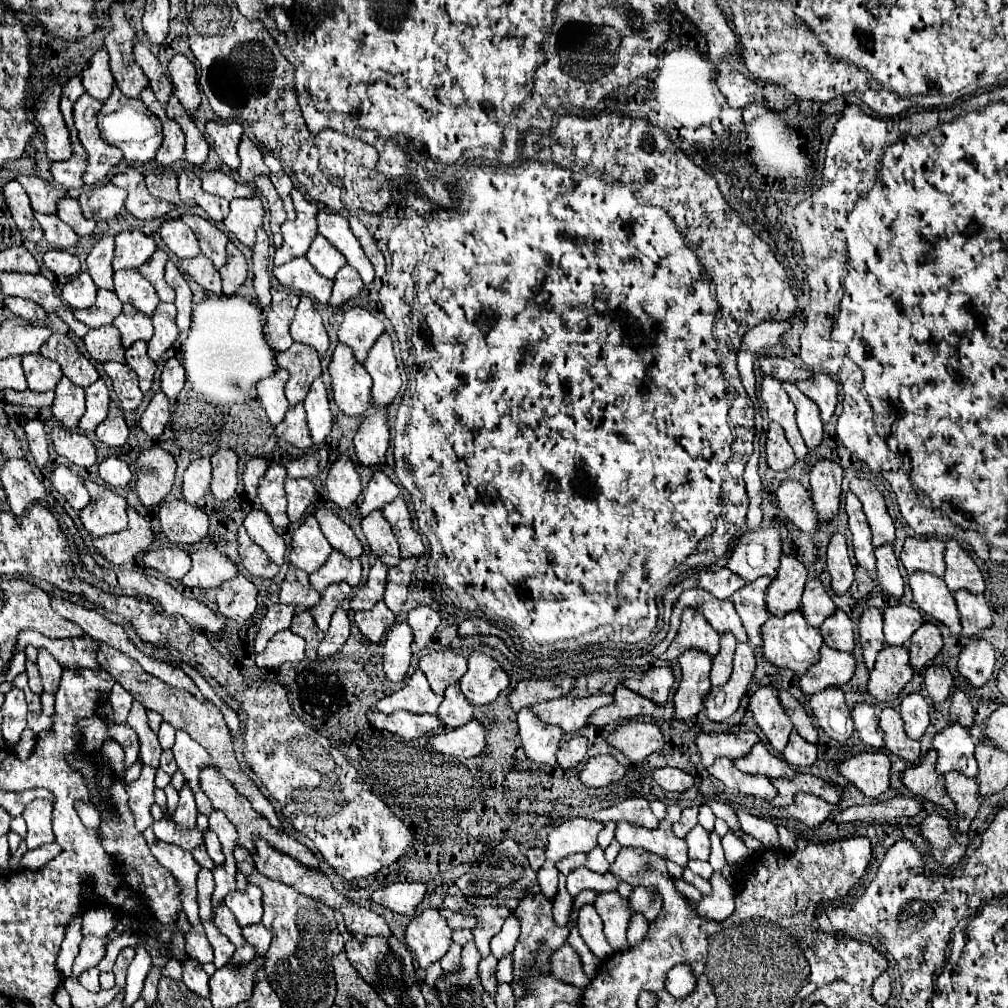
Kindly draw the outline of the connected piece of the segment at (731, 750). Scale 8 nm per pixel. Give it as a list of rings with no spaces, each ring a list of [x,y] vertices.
[[[739,732],[739,734],[699,734],[695,744],[697,750],[701,754],[701,762],[703,766],[711,766],[711,762],[715,762],[715,758],[729,758],[735,760],[743,754],[747,754],[747,750],[751,750],[751,746],[757,742],[757,734],[755,732]]]

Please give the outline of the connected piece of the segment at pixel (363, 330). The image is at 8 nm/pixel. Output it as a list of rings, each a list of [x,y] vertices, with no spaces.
[[[355,306],[345,312],[343,324],[339,328],[339,342],[349,346],[353,350],[353,356],[357,362],[365,362],[371,346],[383,334],[383,322],[373,316],[369,310]]]

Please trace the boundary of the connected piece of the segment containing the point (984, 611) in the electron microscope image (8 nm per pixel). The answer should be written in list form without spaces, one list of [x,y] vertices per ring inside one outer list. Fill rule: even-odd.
[[[967,590],[955,592],[957,608],[961,614],[961,624],[963,624],[963,636],[975,638],[981,630],[989,628],[993,624],[991,608],[983,596],[975,596]]]

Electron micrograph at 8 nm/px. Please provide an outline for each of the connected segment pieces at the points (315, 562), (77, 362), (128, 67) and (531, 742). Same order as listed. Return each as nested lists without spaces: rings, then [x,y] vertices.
[[[313,514],[307,516],[305,522],[293,532],[291,554],[289,554],[291,564],[311,574],[319,566],[323,566],[329,554],[331,554],[331,546],[327,546],[327,540],[323,538],[323,532],[319,530],[315,516]]]
[[[51,334],[51,338],[43,344],[41,354],[49,360],[59,362],[63,374],[75,382],[75,386],[87,388],[99,378],[93,362],[81,354],[75,342],[65,334]]]
[[[113,2],[109,8],[111,18],[111,32],[105,36],[105,48],[111,56],[111,72],[115,76],[117,86],[127,98],[139,98],[141,90],[149,86],[147,76],[139,70],[137,62],[133,60],[133,44],[135,44],[135,32],[129,26],[123,6],[119,2]]]
[[[531,708],[519,710],[517,724],[525,756],[535,764],[555,766],[555,752],[559,750],[563,732],[559,732],[557,726],[537,720],[535,714],[531,714]]]

